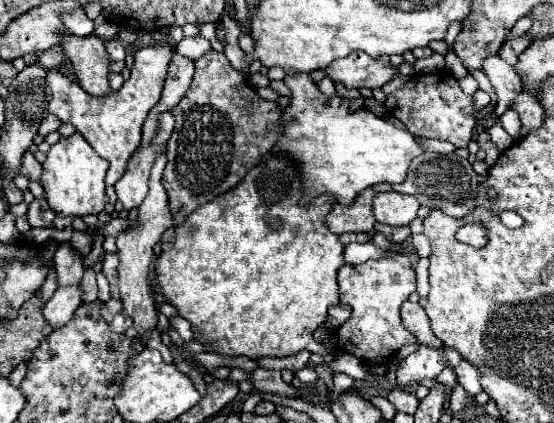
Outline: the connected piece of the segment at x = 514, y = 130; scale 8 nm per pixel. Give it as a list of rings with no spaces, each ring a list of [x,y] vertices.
[[[505,111],[501,117],[499,117],[499,121],[501,121],[501,125],[503,125],[503,129],[513,137],[513,139],[519,139],[521,135],[519,135],[519,131],[521,131],[521,121],[519,121],[519,115],[517,115],[517,111]]]

